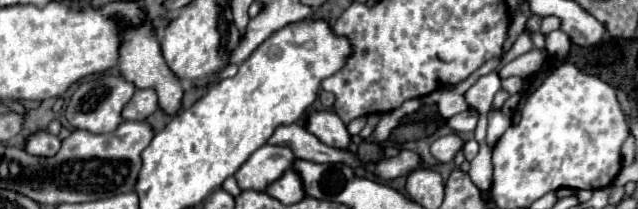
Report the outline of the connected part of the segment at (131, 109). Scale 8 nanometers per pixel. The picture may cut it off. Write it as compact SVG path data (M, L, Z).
M137 90L133 94L133 98L131 98L131 102L127 102L127 106L123 108L123 118L125 120L143 122L157 108L159 106L157 106L157 94L155 94L155 90Z

